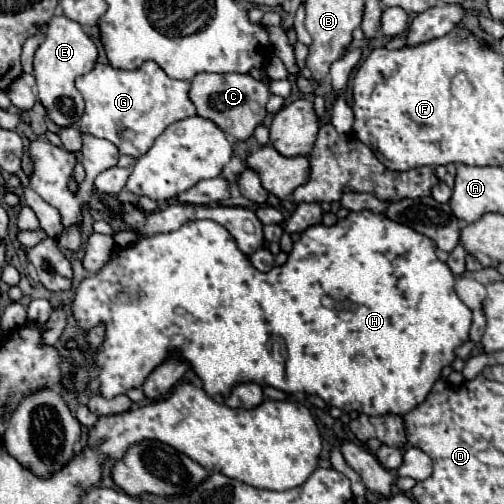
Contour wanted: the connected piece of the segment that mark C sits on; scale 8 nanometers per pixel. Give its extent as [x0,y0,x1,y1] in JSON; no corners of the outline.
[189,74,271,140]

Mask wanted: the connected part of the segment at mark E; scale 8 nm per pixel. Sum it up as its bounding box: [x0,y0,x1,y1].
[33,16,97,128]

